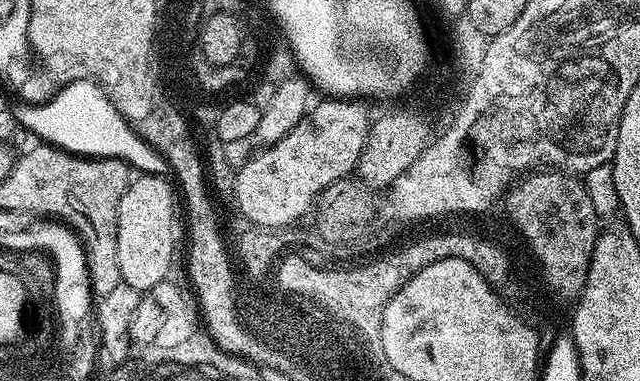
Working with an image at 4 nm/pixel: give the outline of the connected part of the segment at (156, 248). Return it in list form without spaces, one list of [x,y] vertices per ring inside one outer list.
[[[144,174],[132,179],[121,198],[117,218],[117,262],[121,266],[122,283],[135,288],[139,294],[168,279],[167,271],[175,260],[175,202],[177,192],[170,179]]]

